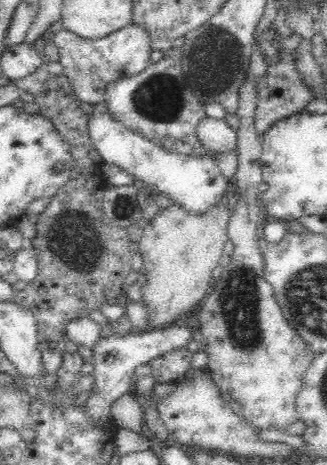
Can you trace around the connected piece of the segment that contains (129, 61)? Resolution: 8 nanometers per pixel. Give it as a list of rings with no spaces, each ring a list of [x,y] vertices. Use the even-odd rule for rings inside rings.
[[[133,21],[101,39],[85,39],[63,28],[54,35],[52,41],[58,49],[64,74],[73,84],[77,99],[95,105],[105,100],[109,83],[141,73],[156,57],[149,32]]]

